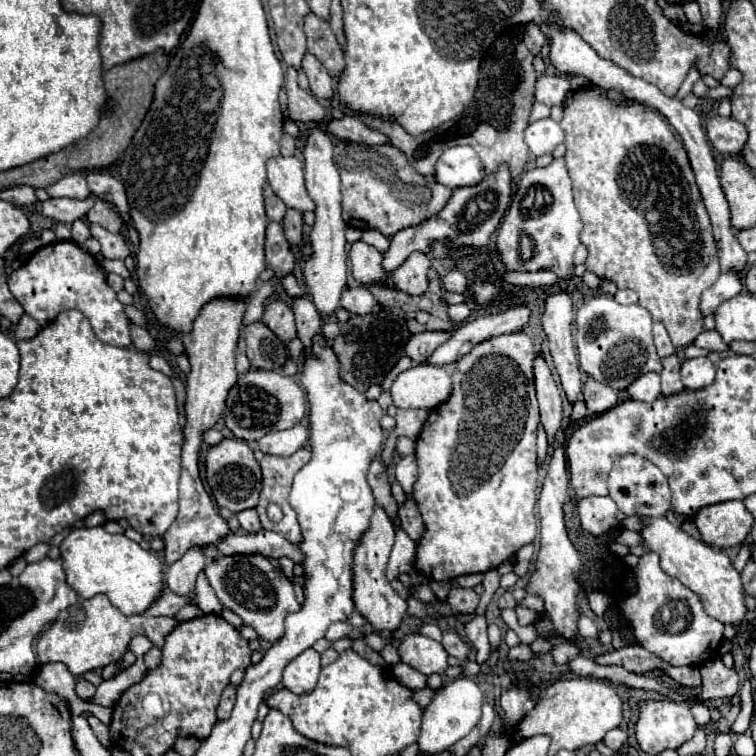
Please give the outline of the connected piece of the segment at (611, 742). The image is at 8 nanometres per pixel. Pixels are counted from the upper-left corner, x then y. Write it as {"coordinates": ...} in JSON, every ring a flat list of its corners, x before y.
{"coordinates":[[611,729,611,731,605,735,603,743,605,743,609,749,617,751,617,749,621,749,621,747,627,743,627,739,629,739,627,731,623,731,623,729]]}

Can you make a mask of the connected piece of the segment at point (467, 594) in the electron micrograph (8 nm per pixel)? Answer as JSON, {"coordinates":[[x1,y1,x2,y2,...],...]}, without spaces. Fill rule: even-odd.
{"coordinates":[[451,589,447,603,453,607,453,613,471,613,479,605,479,595,475,589]]}

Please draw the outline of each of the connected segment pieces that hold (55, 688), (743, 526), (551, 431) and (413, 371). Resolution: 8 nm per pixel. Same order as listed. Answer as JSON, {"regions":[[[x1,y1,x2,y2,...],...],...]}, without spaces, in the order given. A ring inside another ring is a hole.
{"regions":[[[47,663,41,665,37,675,33,677,33,681,45,689,45,691,53,691,57,695,61,695,67,703,73,715,81,715,81,713,91,713,95,715,101,723,109,725,113,709,111,707,101,707,101,705,91,705,83,699,79,699,75,695,75,677,67,671,67,667,63,663]],[[725,501,703,507,689,519,697,525,707,545,721,549,743,545,755,525,753,515,745,509,743,501]],[[541,355,535,357,535,389,537,389,537,399,539,399,539,409,541,409,541,423,547,431,549,443,553,441,555,433,561,429,561,419,563,419,563,403,559,389,555,385,555,379,549,371,549,365]],[[413,365,391,385,391,397,399,409,433,409,449,395,449,373,437,365]]]}

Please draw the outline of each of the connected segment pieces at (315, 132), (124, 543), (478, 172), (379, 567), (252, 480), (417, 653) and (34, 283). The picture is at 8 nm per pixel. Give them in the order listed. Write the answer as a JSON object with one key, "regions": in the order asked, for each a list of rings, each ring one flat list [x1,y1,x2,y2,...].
{"regions":[[[313,127,307,133,305,149,305,185,309,197,315,201,315,225,311,229,311,247,313,255,307,259,303,275,313,297,313,303,319,313,333,313,339,307,339,295,345,289,347,275,347,241,345,241,345,221,341,219,341,191,339,191,339,173,333,165,333,141,327,131]],[[103,527,73,529,59,545,67,585,83,599,105,593,109,601,125,615,143,613,163,591,163,561,157,553,141,549,125,535,109,535]],[[469,145,447,149,439,157,435,169,435,179,449,189,477,185,483,181,483,175,483,163,475,149]],[[377,505,373,511,373,517,369,519,369,529,361,535,361,541,353,555,353,603,357,605,357,611,373,625,375,631,397,631,401,625,401,619,405,615,407,603,401,599,385,579,385,567,387,559,393,547,395,529,389,525,389,517,385,517,385,509]],[[223,439,223,443,215,445,207,453,207,481,213,489,213,495,219,507,227,507,233,513,251,509,257,505,261,491,261,469,253,457,249,445,241,439]],[[407,635,401,645,399,645,399,657,403,663,407,663,409,667,417,669,419,673,431,675,431,673,439,673,443,675,447,665,447,651,443,649,441,643,425,637,425,635]],[[59,241,41,247,35,251,25,265,9,277,9,289,15,299,21,303,27,315,39,321,39,325,51,323,61,311,79,309,89,321,95,335,109,345,129,347,129,319,123,313,123,305,119,303,115,291,109,287,105,279,105,271,95,261,95,257,83,251,73,241]]]}

